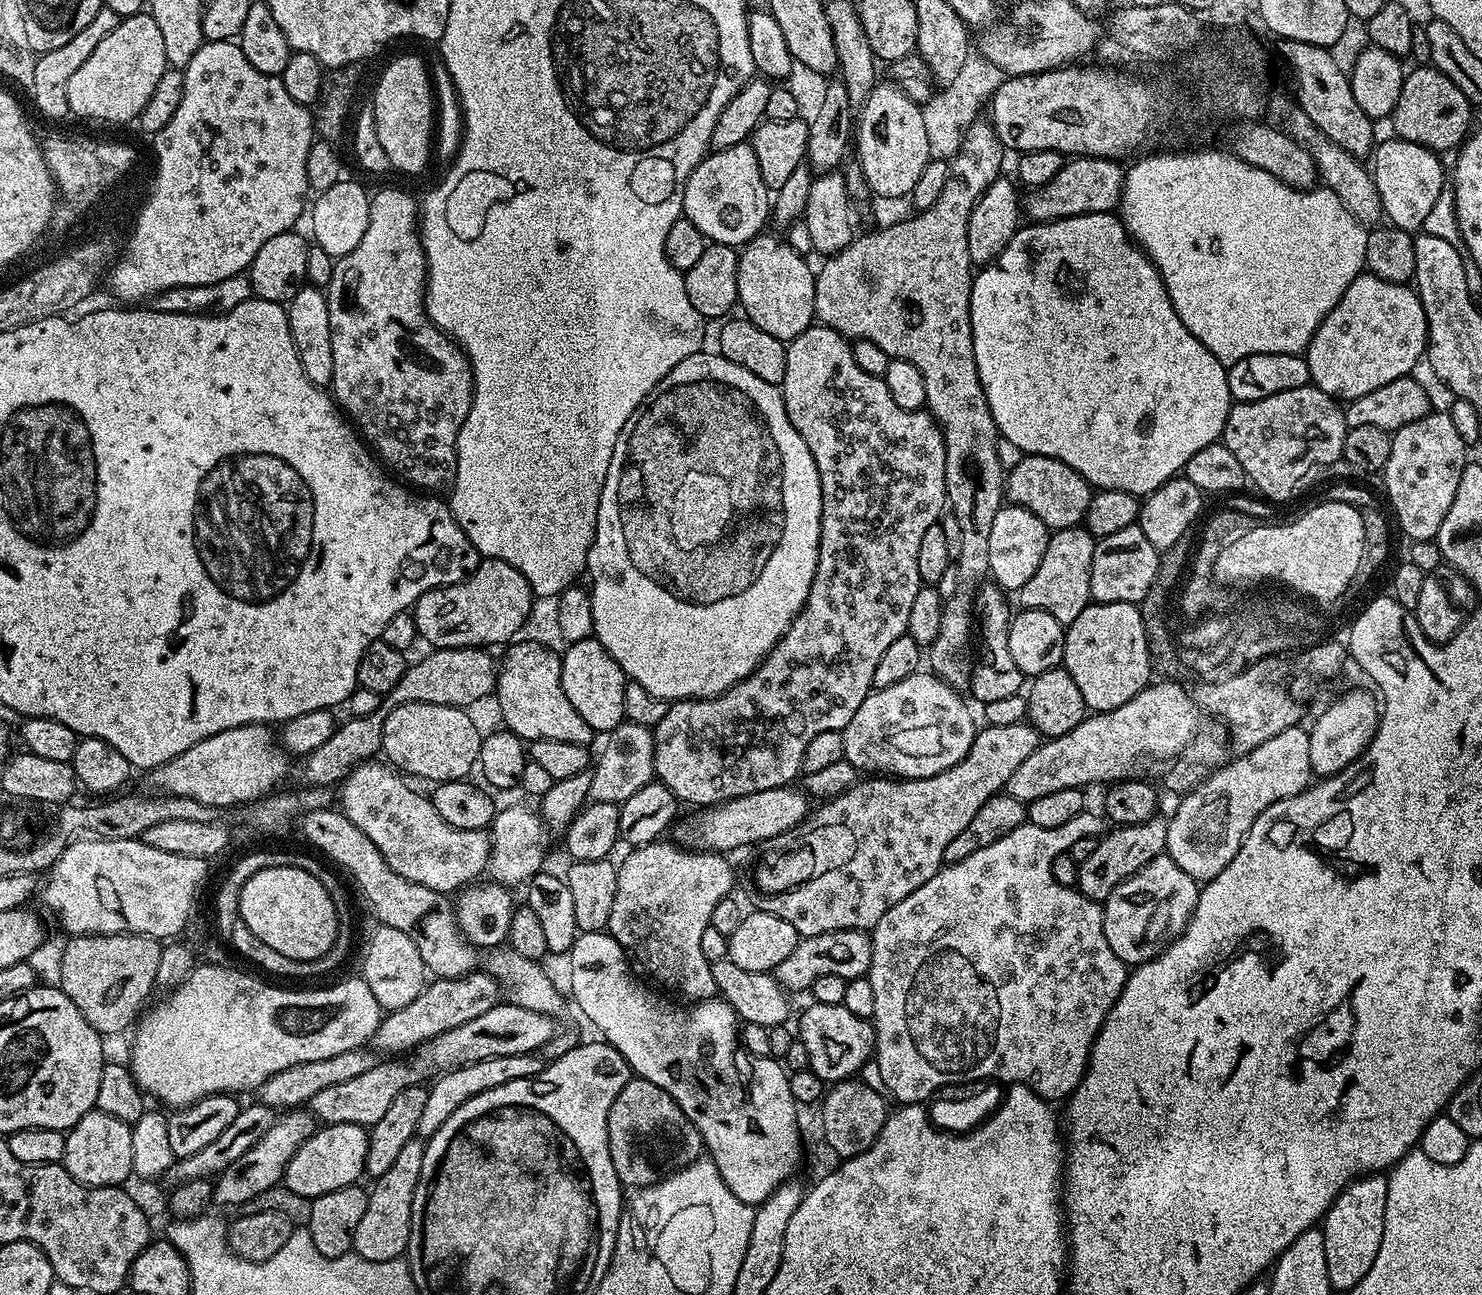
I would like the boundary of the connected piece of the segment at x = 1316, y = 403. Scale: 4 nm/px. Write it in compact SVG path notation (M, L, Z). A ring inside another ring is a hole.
M1309 382L1298 386L1298 390L1282 390L1282 394L1270 394L1270 398L1262 398L1258 402L1236 402L1233 403L1230 414L1226 418L1226 426L1224 427L1224 435L1222 443L1229 448L1234 454L1234 458L1238 458L1238 463L1242 465L1242 470L1248 476L1248 484L1256 487L1261 497L1265 501L1272 500L1288 500L1296 492L1296 487L1307 478L1311 472L1315 473L1323 464L1329 464L1335 460L1341 459L1344 455L1344 443L1346 442L1346 434L1348 433L1348 423L1344 417L1344 408L1330 394L1326 394L1322 390L1318 390L1316 385Z

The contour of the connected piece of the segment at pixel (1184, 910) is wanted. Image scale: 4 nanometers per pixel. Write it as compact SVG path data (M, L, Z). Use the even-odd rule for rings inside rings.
M1165 854L1154 858L1154 862L1146 862L1142 870L1138 870L1118 886L1114 886L1114 890L1102 902L1104 933L1106 942L1110 942L1110 950L1114 950L1114 954L1118 954L1123 964L1129 966L1144 964L1147 960L1156 959L1165 945L1169 943L1170 937L1188 925L1199 896L1200 888L1197 880L1190 878L1190 874L1186 874L1186 870L1182 870L1182 866L1174 862L1174 858Z

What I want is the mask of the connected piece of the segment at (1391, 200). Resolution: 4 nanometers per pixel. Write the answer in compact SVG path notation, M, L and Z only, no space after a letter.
M1397 136L1382 141L1373 149L1372 164L1375 188L1382 202L1385 219L1395 228L1415 233L1433 212L1446 186L1446 168L1440 162L1441 157L1417 143L1406 142Z

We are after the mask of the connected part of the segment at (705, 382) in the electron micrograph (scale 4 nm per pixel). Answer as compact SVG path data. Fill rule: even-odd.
M701 350L690 358L682 358L654 390L630 414L618 442L614 442L614 454L606 470L606 482L602 486L596 541L588 552L587 575L592 575L592 630L594 638L612 655L614 662L622 666L625 677L631 683L642 686L654 698L675 702L677 700L708 700L746 677L756 668L788 632L794 618L802 611L814 582L820 553L822 530L822 482L818 478L818 466L810 446L802 442L802 434L794 430L786 414L784 393L770 382L762 382L750 370L734 366L726 357L715 351Z

